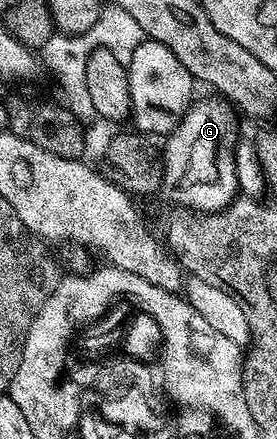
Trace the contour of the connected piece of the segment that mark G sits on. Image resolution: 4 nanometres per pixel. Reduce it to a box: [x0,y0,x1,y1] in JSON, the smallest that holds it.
[161,96,240,214]

